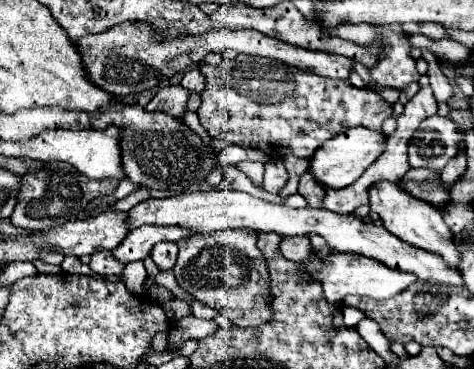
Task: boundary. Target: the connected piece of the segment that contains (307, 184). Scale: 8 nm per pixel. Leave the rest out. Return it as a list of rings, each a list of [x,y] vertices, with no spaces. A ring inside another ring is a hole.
[[[307,173],[301,175],[299,195],[303,195],[307,199],[307,205],[309,207],[323,207],[325,189],[319,187],[319,183],[315,183],[315,179],[311,179],[311,175],[307,175]]]

